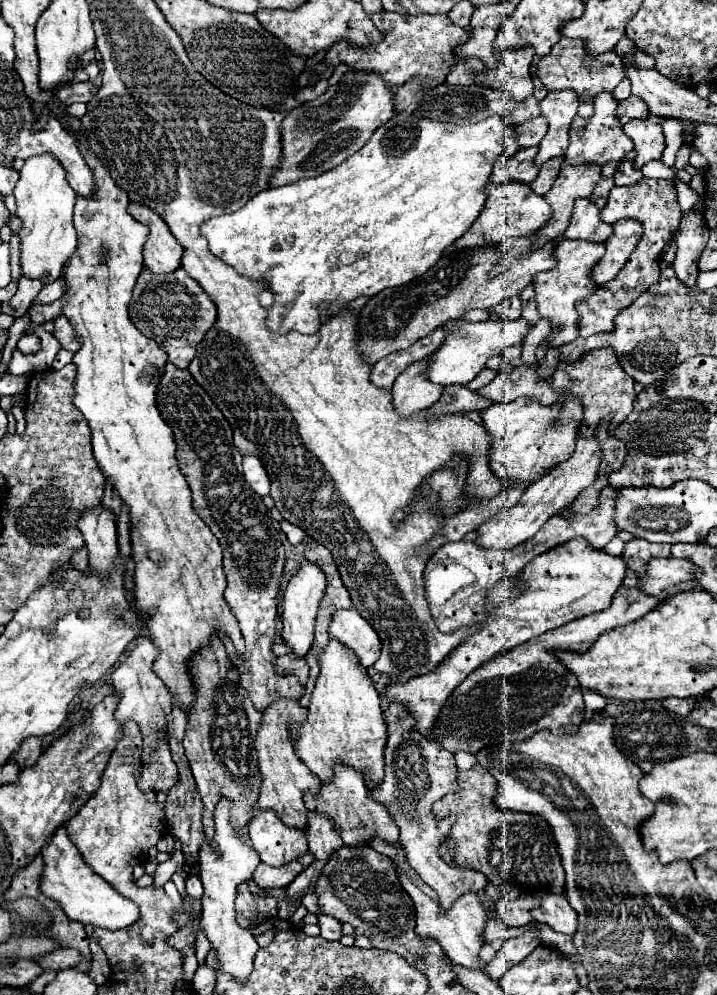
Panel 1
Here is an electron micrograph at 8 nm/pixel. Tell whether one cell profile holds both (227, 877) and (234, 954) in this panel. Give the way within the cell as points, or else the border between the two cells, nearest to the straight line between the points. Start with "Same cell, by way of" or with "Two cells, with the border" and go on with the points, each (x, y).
Same cell, by way of (226, 916)

